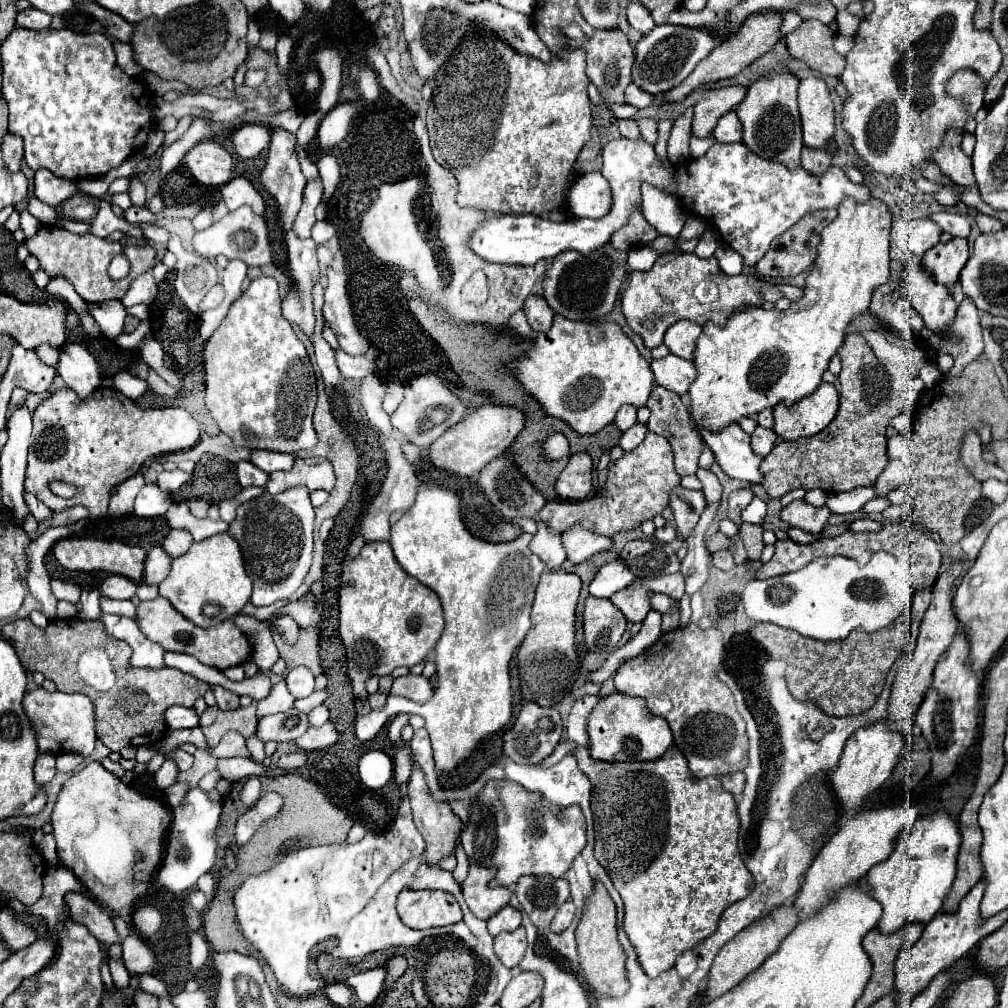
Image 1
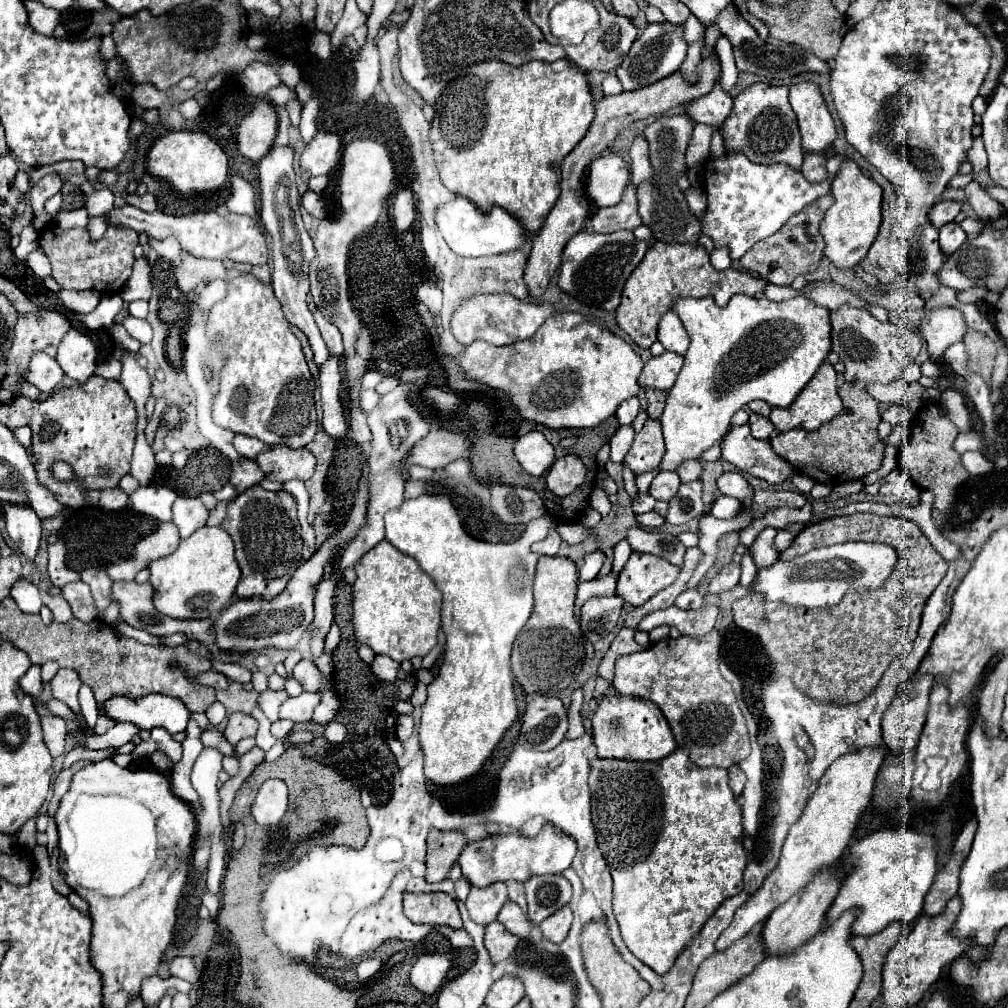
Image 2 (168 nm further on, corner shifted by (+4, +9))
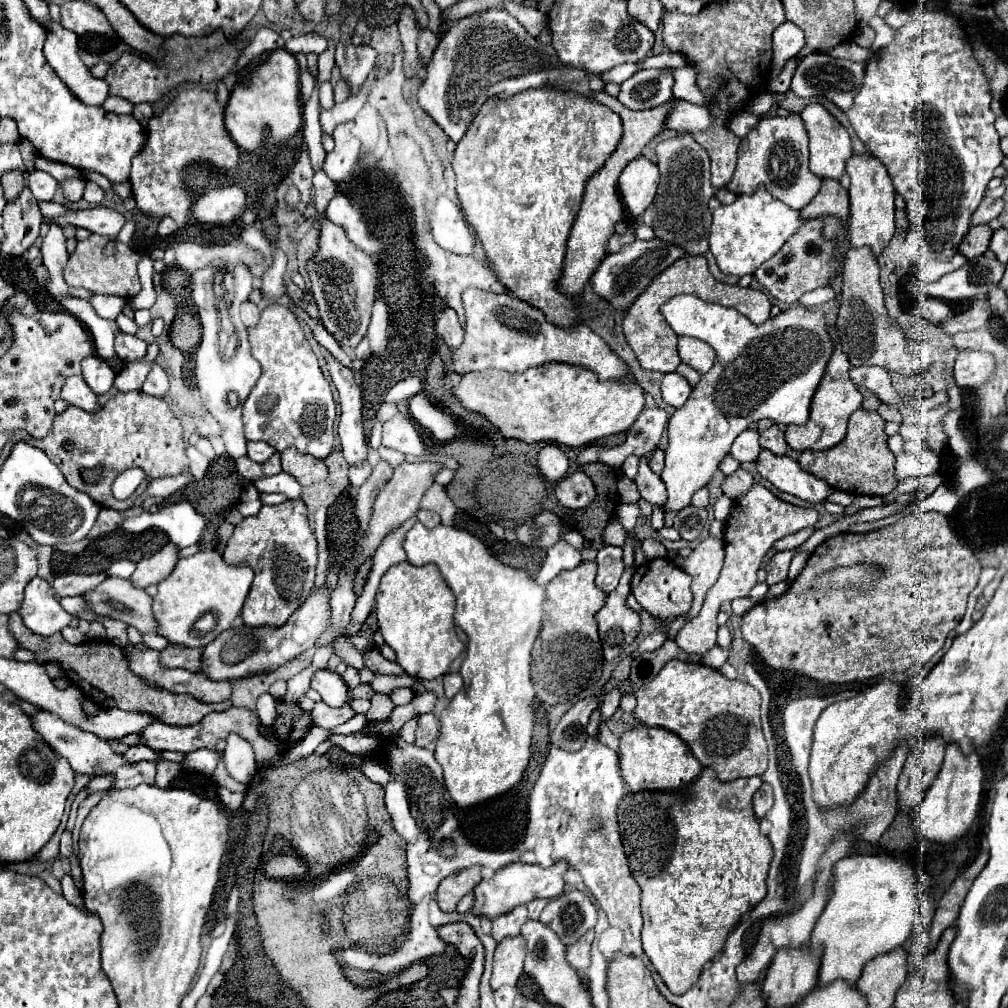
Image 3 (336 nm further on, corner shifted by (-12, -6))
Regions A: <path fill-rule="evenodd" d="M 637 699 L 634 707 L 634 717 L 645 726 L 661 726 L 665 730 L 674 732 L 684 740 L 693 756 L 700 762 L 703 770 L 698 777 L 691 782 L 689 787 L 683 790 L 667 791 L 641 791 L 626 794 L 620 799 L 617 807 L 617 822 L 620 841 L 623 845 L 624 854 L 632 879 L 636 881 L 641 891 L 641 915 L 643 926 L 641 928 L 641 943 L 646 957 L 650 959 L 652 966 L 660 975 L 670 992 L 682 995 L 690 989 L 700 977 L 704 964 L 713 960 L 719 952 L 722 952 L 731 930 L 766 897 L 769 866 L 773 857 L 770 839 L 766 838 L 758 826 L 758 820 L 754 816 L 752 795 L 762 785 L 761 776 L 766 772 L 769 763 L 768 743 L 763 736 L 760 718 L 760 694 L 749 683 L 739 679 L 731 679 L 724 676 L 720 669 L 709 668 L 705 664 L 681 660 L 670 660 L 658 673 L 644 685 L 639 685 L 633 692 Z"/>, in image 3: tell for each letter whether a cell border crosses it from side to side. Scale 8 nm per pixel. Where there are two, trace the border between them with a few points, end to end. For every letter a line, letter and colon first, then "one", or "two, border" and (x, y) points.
A: two, border (703, 767), (709, 767), (721, 781), (751, 775), (760, 777)

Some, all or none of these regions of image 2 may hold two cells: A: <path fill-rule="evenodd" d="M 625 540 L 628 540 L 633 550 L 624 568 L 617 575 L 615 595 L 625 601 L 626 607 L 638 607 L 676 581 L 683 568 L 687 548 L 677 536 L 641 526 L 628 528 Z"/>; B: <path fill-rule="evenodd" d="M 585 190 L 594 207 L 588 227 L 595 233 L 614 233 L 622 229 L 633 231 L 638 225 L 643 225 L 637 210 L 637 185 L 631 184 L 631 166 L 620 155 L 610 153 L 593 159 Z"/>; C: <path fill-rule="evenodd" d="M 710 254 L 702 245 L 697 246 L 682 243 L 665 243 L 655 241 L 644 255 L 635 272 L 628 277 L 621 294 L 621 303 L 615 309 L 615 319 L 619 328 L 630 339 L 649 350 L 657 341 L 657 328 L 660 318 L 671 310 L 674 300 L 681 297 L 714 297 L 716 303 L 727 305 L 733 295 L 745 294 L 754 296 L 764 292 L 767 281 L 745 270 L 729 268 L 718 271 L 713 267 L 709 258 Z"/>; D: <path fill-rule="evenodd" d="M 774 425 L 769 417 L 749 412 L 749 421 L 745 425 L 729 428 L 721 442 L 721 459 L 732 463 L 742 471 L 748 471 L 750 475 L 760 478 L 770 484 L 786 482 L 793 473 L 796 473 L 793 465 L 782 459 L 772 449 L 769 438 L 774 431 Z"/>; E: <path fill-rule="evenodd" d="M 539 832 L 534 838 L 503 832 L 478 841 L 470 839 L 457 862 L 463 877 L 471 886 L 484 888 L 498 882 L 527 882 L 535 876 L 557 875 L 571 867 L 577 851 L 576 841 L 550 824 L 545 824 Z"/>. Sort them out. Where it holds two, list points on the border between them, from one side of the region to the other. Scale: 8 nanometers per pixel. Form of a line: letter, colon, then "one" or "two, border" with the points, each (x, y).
A: two, border (632, 550), (661, 556), (680, 568)
B: two, border (631, 184), (624, 190), (616, 204), (594, 209)
C: one
D: two, border (748, 424), (750, 432), (756, 438), (768, 439)
E: one

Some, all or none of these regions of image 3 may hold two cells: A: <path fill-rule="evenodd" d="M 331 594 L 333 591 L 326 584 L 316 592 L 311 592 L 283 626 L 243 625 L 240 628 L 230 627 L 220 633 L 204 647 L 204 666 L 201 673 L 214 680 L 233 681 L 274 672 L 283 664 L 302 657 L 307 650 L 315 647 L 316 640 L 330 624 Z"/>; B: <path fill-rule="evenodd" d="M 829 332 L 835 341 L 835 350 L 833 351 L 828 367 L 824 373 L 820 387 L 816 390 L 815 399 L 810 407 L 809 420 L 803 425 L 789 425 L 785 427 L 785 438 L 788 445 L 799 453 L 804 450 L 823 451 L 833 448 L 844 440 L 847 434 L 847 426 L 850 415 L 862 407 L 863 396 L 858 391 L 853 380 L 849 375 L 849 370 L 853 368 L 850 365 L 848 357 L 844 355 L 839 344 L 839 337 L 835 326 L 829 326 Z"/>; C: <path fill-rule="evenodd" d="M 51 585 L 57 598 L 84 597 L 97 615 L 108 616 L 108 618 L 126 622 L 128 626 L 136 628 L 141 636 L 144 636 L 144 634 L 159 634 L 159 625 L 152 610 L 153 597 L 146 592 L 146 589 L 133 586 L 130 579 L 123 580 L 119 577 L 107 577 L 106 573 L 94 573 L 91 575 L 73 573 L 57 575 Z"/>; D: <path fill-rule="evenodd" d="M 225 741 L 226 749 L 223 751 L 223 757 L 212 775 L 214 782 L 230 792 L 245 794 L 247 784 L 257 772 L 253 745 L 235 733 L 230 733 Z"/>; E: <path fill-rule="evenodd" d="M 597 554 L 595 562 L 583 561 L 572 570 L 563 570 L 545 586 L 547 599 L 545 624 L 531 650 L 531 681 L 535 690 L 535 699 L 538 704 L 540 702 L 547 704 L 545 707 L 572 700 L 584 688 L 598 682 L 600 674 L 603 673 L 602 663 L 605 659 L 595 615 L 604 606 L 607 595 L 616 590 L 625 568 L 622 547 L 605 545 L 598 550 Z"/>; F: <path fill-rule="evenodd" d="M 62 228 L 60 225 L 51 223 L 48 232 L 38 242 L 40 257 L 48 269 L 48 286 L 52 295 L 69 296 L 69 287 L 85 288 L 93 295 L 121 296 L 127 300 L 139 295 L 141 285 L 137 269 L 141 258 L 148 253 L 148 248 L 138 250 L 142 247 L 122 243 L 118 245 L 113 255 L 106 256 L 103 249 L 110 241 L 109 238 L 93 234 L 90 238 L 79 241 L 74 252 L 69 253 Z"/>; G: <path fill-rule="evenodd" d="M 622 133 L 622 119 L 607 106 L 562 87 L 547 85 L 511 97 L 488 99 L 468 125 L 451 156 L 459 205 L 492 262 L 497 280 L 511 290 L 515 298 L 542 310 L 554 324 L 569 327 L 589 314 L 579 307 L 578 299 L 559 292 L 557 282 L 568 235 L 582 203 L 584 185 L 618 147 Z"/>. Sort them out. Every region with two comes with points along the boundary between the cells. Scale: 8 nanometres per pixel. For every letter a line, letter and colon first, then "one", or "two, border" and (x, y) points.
A: one
B: one
C: two, border (106, 576), (101, 583), (83, 596)
D: two, border (222, 758), (224, 770), (231, 777), (246, 785)
E: two, border (596, 561), (594, 584), (607, 594)
F: two, border (69, 253), (62, 271), (63, 279), (69, 286)
G: one

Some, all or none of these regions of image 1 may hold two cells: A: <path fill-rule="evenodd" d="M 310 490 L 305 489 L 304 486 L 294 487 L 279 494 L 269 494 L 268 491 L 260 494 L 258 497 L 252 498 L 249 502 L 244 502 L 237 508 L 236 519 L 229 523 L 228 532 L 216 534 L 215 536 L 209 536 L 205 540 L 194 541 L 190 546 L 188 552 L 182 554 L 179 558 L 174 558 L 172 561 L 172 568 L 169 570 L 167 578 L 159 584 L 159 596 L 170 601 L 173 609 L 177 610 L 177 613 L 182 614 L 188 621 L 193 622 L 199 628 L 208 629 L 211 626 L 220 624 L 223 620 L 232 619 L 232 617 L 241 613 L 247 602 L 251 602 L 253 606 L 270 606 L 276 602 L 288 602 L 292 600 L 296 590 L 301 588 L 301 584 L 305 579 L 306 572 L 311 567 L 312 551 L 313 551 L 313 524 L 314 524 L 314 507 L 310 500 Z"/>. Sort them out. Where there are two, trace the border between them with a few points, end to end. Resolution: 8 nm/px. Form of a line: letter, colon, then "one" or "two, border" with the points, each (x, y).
A: two, border (228, 531), (239, 545), (245, 573), (252, 582), (250, 600)

